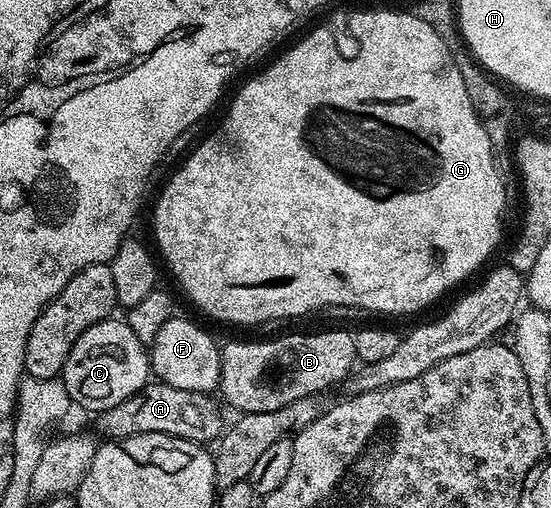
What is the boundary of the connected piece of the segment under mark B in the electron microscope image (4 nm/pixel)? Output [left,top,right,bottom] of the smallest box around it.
[219,331,358,413]

